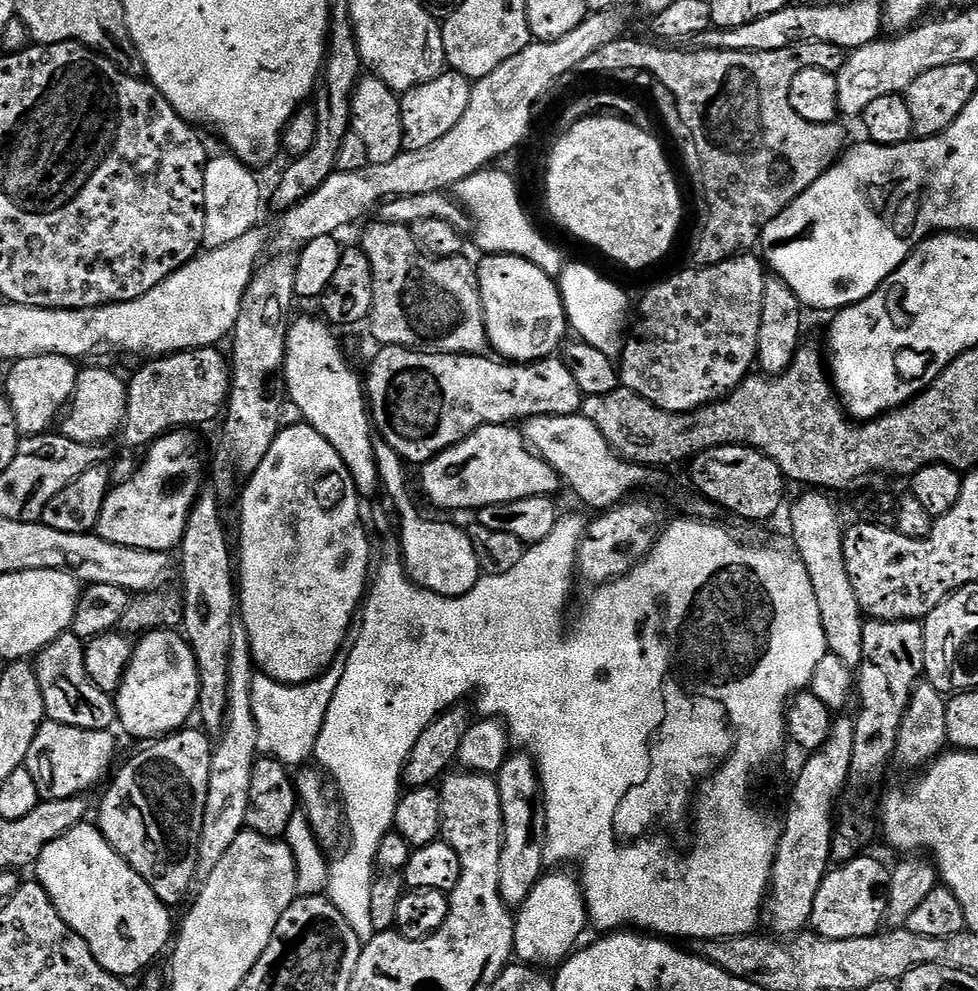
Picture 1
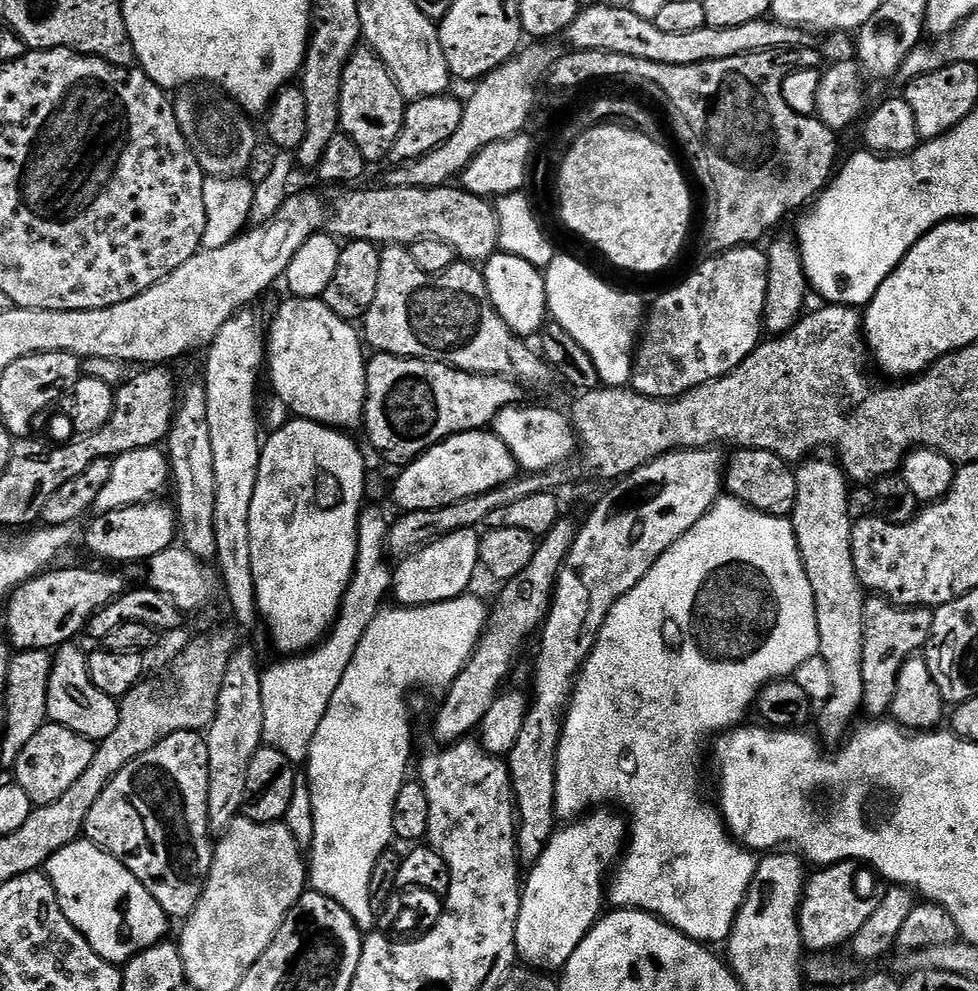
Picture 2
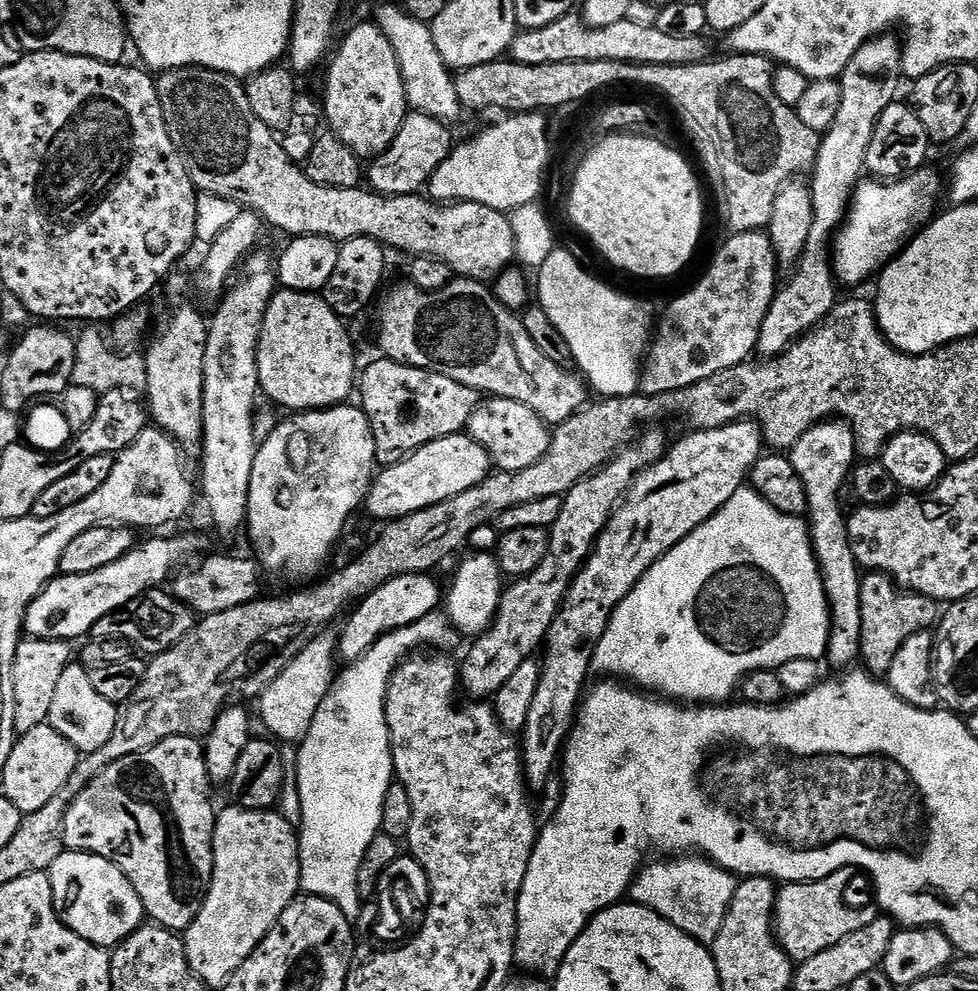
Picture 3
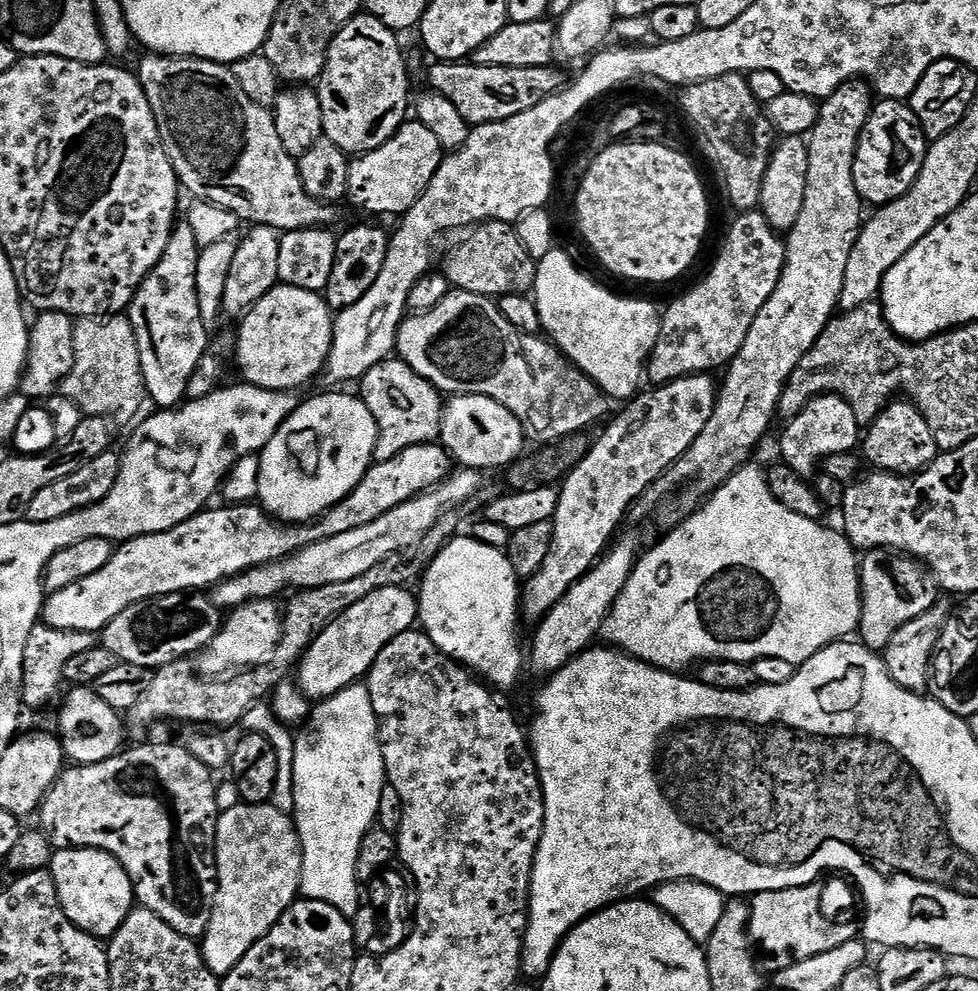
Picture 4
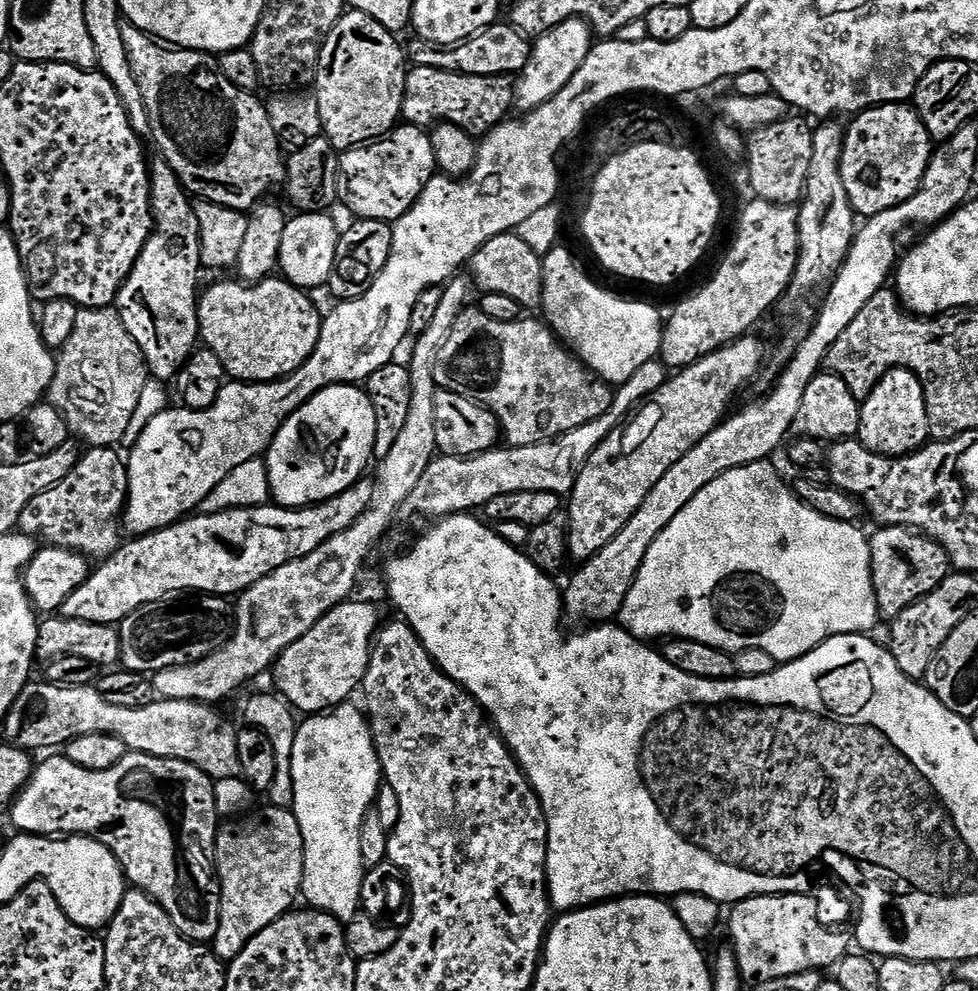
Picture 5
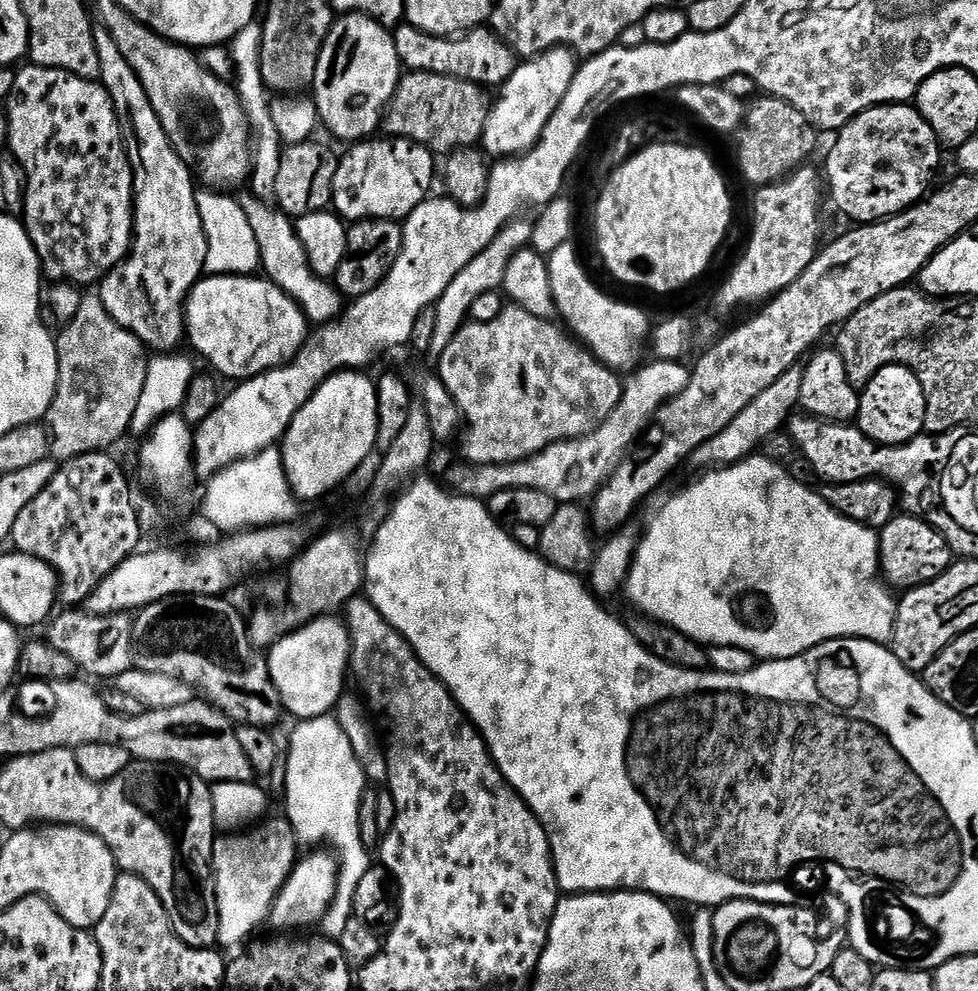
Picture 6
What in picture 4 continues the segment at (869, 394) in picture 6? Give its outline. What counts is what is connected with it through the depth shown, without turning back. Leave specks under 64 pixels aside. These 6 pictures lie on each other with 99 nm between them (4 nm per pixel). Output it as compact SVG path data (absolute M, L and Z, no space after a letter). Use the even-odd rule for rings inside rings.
M893 402L880 411L878 418L872 424L867 425L862 436L862 456L873 469L881 472L895 472L897 476L911 476L922 471L936 461L938 449L934 442L934 434L930 434L930 426L926 418L920 413L919 408L911 402Z

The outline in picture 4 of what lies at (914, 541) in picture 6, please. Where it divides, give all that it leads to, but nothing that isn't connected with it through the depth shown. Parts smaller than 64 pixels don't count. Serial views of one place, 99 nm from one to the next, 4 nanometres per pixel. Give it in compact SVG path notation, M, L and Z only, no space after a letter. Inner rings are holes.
M870 548L863 553L860 565L860 626L858 629L859 643L869 648L871 652L877 654L883 653L885 648L890 646L890 642L894 638L894 634L898 634L898 630L902 630L902 626L906 626L906 622L914 622L914 618L918 618L918 614L926 614L926 610L930 610L938 603L942 596L940 583L936 581L936 576L928 569L921 560L915 560L912 556L908 556L905 552L898 551L897 548Z

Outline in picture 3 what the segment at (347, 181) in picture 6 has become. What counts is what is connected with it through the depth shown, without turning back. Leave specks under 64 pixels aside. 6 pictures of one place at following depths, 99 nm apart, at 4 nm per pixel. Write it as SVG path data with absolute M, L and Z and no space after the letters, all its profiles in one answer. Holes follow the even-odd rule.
M409 111L405 116L394 142L381 156L375 157L367 165L366 180L371 191L380 192L383 196L415 196L432 179L434 170L446 162L452 152L454 139L447 123L435 120L421 112Z

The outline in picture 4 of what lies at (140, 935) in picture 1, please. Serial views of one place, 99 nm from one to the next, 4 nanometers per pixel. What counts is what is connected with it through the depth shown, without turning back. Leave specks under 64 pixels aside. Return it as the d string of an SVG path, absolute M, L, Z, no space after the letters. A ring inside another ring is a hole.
M62 848L53 855L50 871L66 918L97 938L110 938L132 913L132 883L124 867L108 852L93 848Z

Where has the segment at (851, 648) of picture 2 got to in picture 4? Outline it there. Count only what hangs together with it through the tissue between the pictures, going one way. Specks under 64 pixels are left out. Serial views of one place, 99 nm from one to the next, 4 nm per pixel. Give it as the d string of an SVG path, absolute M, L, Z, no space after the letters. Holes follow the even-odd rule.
M835 394L815 396L794 419L783 426L779 459L805 478L812 478L826 458L853 451L862 440L862 425L854 414L852 404Z

